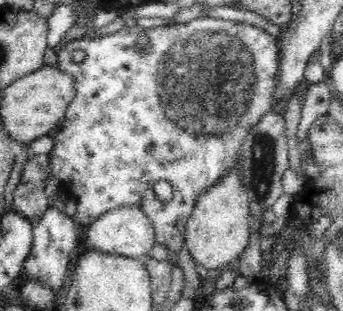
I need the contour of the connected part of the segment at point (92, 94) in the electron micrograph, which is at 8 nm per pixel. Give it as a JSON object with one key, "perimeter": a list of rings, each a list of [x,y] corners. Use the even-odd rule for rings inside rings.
{"perimeter":[[[202,17],[194,19],[191,23],[184,24],[167,24],[164,26],[153,27],[151,29],[143,30],[139,26],[122,27],[122,29],[108,34],[106,36],[83,38],[80,37],[72,42],[68,42],[66,46],[62,47],[56,54],[59,67],[62,72],[72,76],[76,82],[76,94],[74,99],[68,105],[68,109],[58,126],[58,133],[54,137],[55,146],[49,153],[51,175],[60,181],[61,189],[65,191],[66,195],[77,203],[77,212],[75,213],[76,220],[82,226],[90,226],[94,221],[116,207],[130,207],[140,203],[139,207],[152,222],[155,231],[155,243],[164,245],[168,249],[169,259],[176,260],[182,245],[184,245],[186,235],[186,225],[192,215],[192,209],[198,201],[198,195],[202,195],[206,189],[214,187],[232,167],[236,167],[238,157],[241,157],[242,144],[249,129],[253,128],[265,113],[271,110],[271,101],[278,87],[279,81],[279,42],[274,36],[264,32],[260,27],[248,25],[248,23],[236,23],[234,21],[223,21],[217,18]],[[140,33],[146,33],[151,45],[149,52],[140,52],[136,48],[136,39]],[[76,49],[82,49],[86,52],[85,59],[76,63],[72,60],[72,53]],[[166,179],[168,183],[172,184],[173,197],[168,202],[163,202],[157,199],[154,194],[154,185],[158,181]]]}

